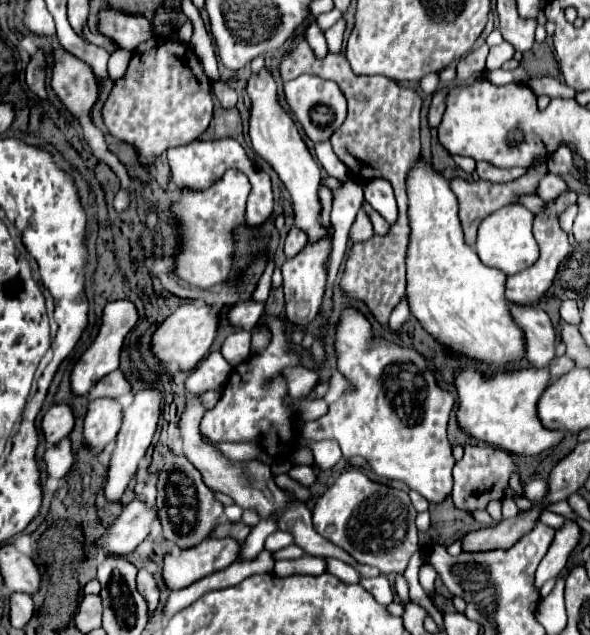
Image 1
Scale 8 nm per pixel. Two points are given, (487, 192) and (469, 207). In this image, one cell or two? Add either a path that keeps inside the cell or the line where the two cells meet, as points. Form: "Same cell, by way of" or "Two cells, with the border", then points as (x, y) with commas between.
Same cell, by way of (484, 207)

